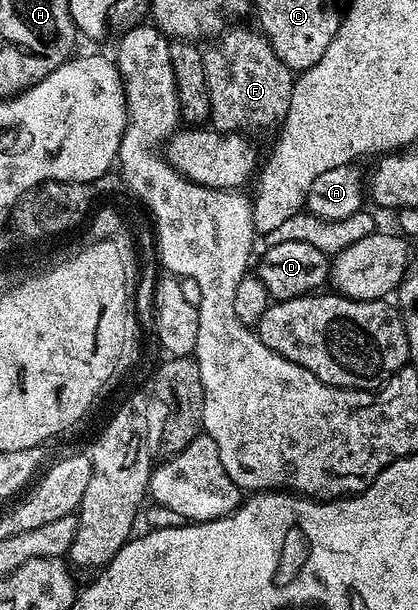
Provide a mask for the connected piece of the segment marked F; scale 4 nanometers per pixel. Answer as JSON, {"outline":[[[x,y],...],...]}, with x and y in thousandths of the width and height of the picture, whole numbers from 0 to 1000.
{"outline":[[[538,44],[486,80],[493,141],[507,157],[510,185],[538,197],[555,213],[641,210],[667,205],[694,180],[703,120],[665,95],[629,52],[593,46]]]}

